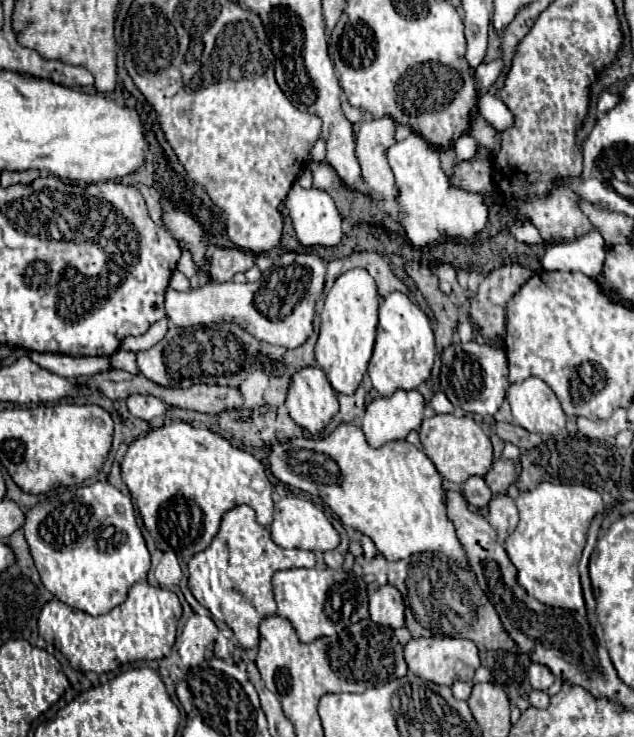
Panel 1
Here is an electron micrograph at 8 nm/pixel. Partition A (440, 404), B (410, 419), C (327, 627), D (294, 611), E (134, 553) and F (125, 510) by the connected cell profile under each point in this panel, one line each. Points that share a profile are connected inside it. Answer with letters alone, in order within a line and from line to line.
A
B
C D
E F

